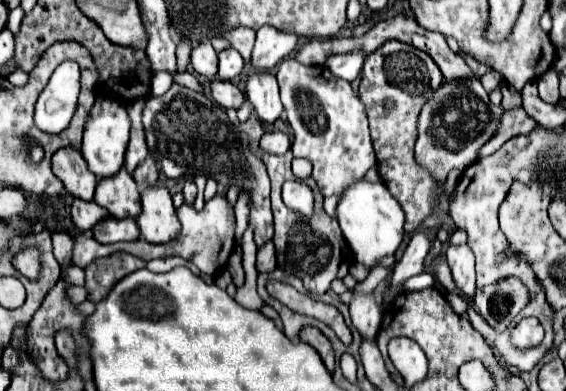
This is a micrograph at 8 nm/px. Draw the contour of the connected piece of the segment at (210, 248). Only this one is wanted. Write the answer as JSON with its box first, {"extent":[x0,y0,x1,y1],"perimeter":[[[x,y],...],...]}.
{"extent":[79,194,235,276],"perimeter":[[[217,194],[211,200],[205,202],[205,208],[201,212],[195,212],[191,206],[181,206],[177,208],[177,216],[181,222],[181,232],[175,240],[169,240],[165,244],[149,244],[145,240],[133,240],[133,242],[115,242],[115,244],[99,244],[91,234],[81,232],[79,234],[79,258],[81,258],[81,268],[87,268],[93,260],[101,258],[101,256],[109,256],[113,252],[129,252],[145,262],[153,260],[153,258],[163,258],[163,256],[181,256],[189,262],[193,262],[203,274],[213,276],[217,270],[221,270],[227,260],[229,254],[235,246],[233,242],[233,228],[235,228],[235,218],[231,216],[231,208],[225,196]]]}

